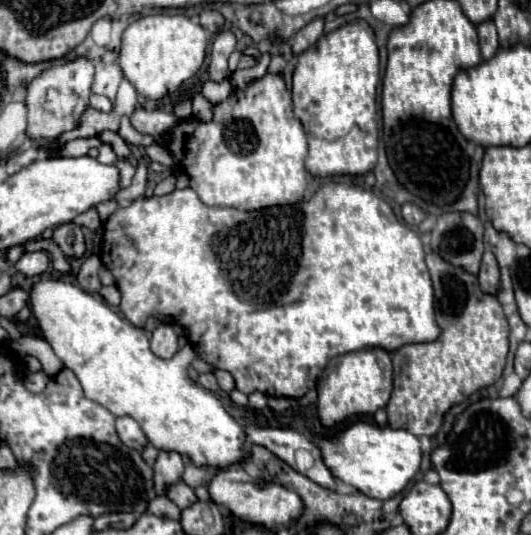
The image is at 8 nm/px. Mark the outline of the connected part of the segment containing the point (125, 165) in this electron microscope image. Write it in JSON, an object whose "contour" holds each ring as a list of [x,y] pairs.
{"contour":[[[122,158],[116,160],[114,166],[120,170],[120,188],[128,188],[132,182],[132,176],[134,176],[134,166]]]}

